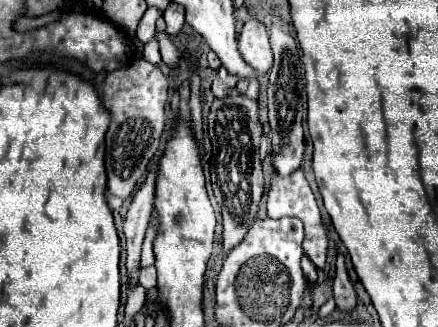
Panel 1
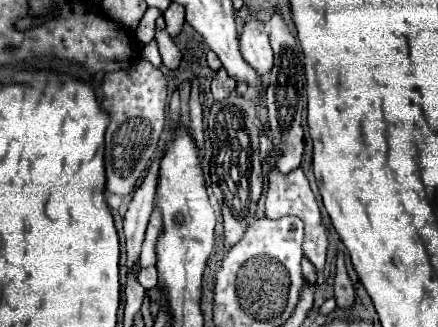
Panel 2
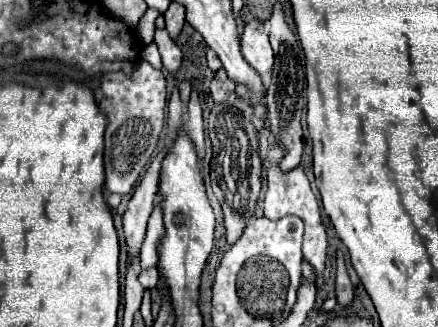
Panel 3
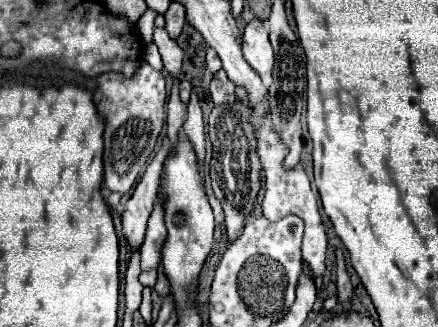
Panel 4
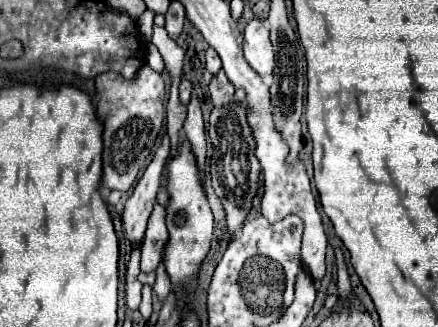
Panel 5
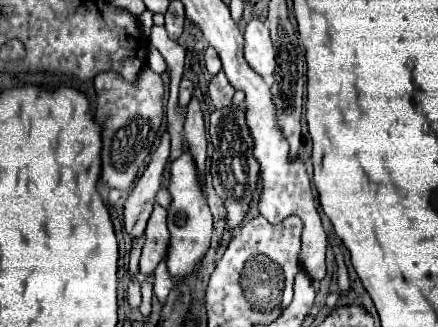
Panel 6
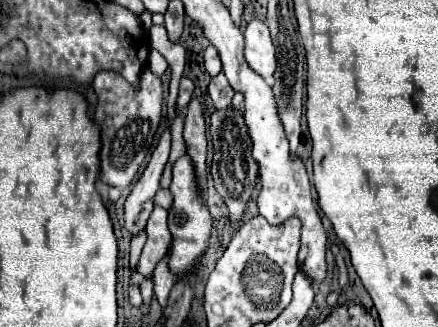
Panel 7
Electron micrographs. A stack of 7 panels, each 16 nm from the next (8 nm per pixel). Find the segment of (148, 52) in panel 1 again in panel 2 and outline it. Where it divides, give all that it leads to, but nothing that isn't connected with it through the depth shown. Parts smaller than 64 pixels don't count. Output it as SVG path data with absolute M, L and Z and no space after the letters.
M152 40L152 42L148 42L148 44L144 46L142 58L148 60L150 64L154 64L156 68L162 64L162 58L160 58L160 52L158 52L158 42L156 42L156 40Z

